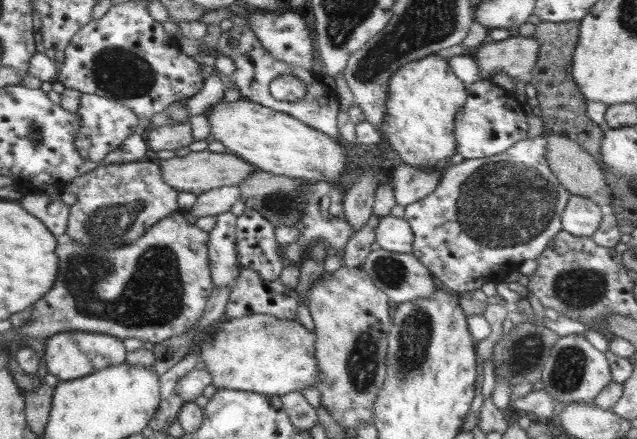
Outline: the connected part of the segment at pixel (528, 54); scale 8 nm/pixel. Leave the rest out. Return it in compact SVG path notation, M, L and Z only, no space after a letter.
M516 33L508 39L484 42L471 53L478 65L479 79L489 80L497 74L528 78L538 59L538 46L533 36L523 37Z

